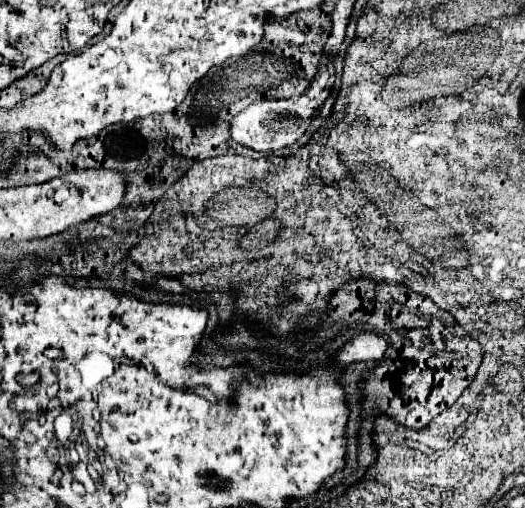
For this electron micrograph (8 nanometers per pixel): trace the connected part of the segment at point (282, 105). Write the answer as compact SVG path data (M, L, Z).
M320 68L318 74L310 80L310 84L306 86L306 90L302 94L296 94L296 96L290 96L290 98L280 98L280 100L254 102L252 106L248 106L242 114L238 114L230 122L232 140L236 144L248 146L256 152L268 152L268 150L280 150L280 148L292 146L302 136L306 126L314 118L316 110L328 98L332 82L334 82L334 76L330 76L328 72L324 72L324 68Z

